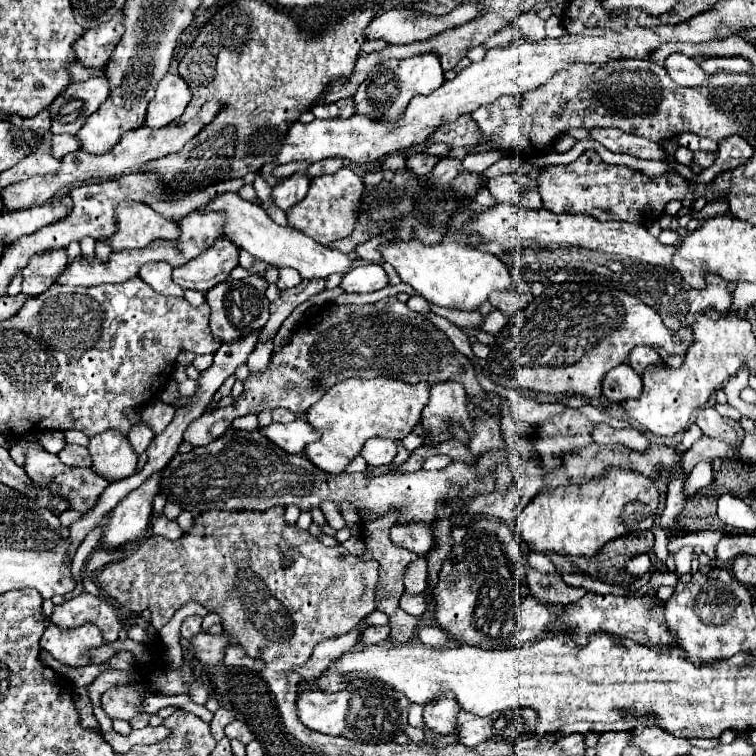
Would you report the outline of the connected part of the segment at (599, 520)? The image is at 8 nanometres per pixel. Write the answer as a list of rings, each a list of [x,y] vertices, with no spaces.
[[[607,469],[603,479],[581,487],[557,487],[541,491],[517,517],[516,527],[531,551],[549,555],[593,557],[611,539],[655,527],[659,491],[653,481],[627,469]]]

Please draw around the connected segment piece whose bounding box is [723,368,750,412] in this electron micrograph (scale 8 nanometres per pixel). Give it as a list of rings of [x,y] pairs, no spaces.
[[[743,368],[726,383],[723,389],[727,396],[728,403],[738,410],[742,410],[742,412],[747,411],[745,408],[747,406],[745,406],[745,403],[741,400],[739,394],[742,388],[748,386],[749,376],[750,372],[748,371],[748,369]]]

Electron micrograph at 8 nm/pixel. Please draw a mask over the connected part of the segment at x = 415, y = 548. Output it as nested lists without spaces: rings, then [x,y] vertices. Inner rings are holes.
[[[409,523],[409,525],[395,525],[391,529],[391,541],[417,555],[426,555],[431,549],[433,535],[429,525]]]

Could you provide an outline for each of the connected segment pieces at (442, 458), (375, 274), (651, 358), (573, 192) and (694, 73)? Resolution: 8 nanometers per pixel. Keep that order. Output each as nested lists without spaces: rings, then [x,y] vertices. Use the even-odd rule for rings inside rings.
[[[435,455],[435,457],[427,457],[423,463],[423,469],[445,469],[451,463],[451,457],[447,455]]]
[[[369,265],[369,267],[355,267],[351,269],[343,281],[341,281],[341,289],[345,293],[373,293],[383,289],[389,283],[387,273],[383,271],[383,267],[379,265]]]
[[[635,347],[633,353],[629,353],[627,363],[637,371],[643,373],[649,365],[663,365],[663,359],[659,357],[659,353],[651,347]]]
[[[589,149],[569,165],[549,165],[537,177],[543,207],[553,213],[587,213],[599,221],[655,223],[671,199],[685,199],[689,183],[677,173],[647,177],[625,165],[607,165],[597,151]]]
[[[683,53],[669,55],[663,67],[669,71],[675,83],[687,83],[687,87],[701,87],[701,83],[707,83],[709,79],[709,75],[699,67],[697,61]]]

